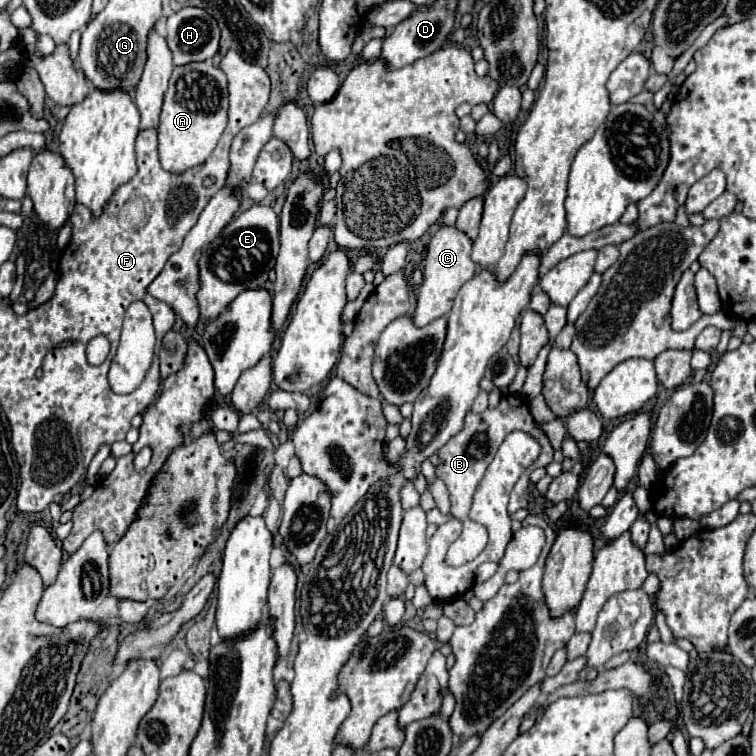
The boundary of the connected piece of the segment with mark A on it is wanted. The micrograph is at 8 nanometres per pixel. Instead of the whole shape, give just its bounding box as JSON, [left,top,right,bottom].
[159,62,227,172]

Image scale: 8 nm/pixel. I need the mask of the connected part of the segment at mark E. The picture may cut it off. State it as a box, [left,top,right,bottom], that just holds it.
[199,204,279,318]

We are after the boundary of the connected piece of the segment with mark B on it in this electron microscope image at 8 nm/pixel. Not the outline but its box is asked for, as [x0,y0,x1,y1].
[435,394,553,522]

